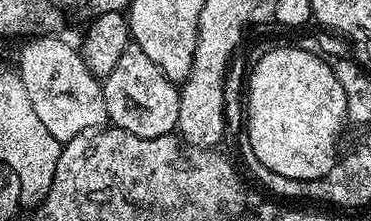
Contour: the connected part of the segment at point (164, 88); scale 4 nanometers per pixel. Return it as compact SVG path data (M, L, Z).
M128 43L125 54L121 54L121 62L113 66L102 86L107 119L114 127L129 130L129 134L137 134L137 138L161 138L178 129L179 88L176 81L169 79L139 44Z

